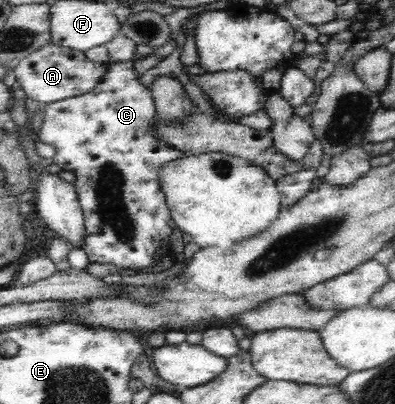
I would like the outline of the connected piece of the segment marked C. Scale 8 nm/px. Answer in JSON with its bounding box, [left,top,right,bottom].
[39,60,181,271]

